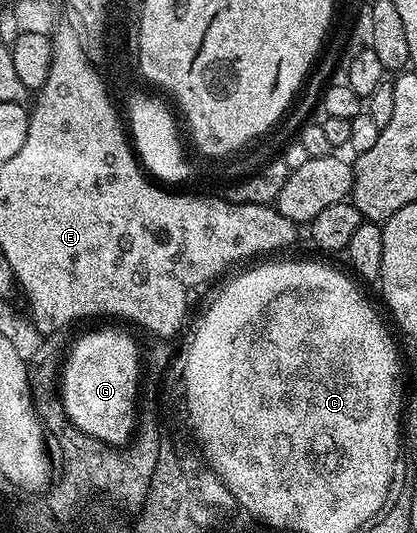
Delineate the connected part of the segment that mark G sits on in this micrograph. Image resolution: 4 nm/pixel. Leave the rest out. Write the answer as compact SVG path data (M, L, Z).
M94 330L75 339L60 372L60 395L69 420L80 431L111 446L127 444L136 427L134 404L139 378L142 354L126 333Z

